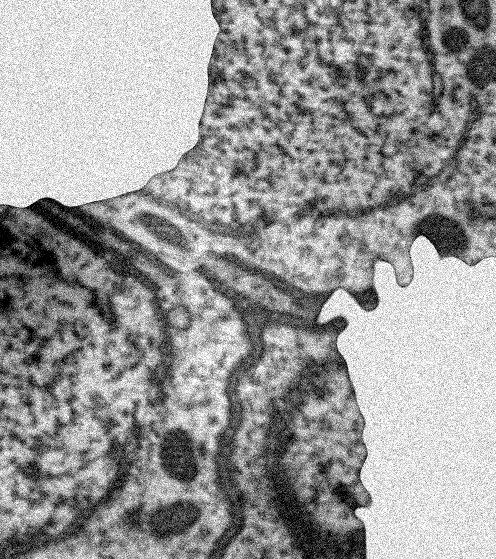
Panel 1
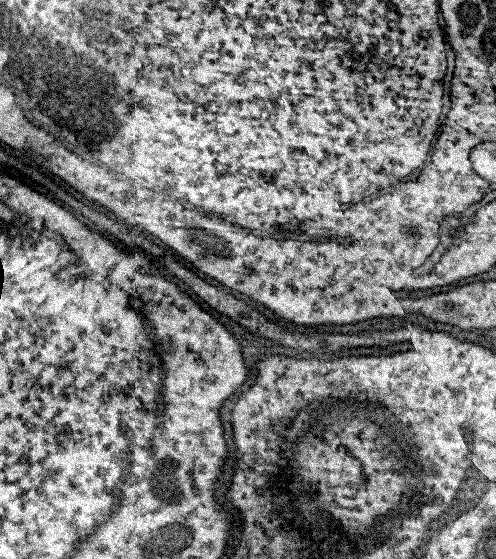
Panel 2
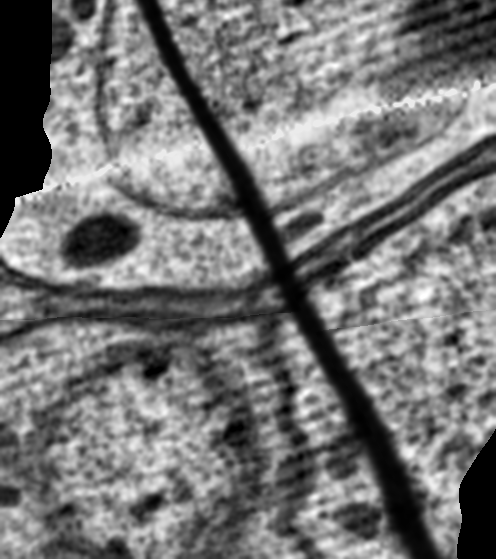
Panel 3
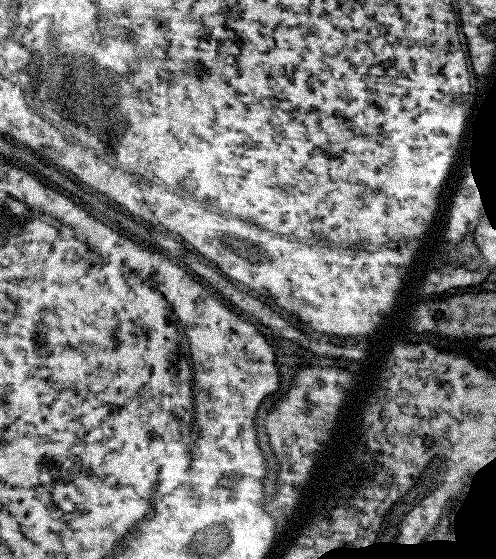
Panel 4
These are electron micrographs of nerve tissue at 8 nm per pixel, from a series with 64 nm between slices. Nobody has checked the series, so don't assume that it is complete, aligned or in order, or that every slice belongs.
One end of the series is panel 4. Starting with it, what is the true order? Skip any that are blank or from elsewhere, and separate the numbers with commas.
4, 2, 1, 3

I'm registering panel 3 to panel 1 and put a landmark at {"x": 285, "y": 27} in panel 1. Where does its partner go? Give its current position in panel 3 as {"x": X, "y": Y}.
{"x": 199, "y": 21}

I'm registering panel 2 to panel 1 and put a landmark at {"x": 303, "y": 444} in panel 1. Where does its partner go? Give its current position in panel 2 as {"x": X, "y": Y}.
{"x": 292, "y": 470}

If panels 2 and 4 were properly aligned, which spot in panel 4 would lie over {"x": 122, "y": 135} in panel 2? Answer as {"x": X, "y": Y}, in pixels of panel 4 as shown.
{"x": 141, "y": 135}

